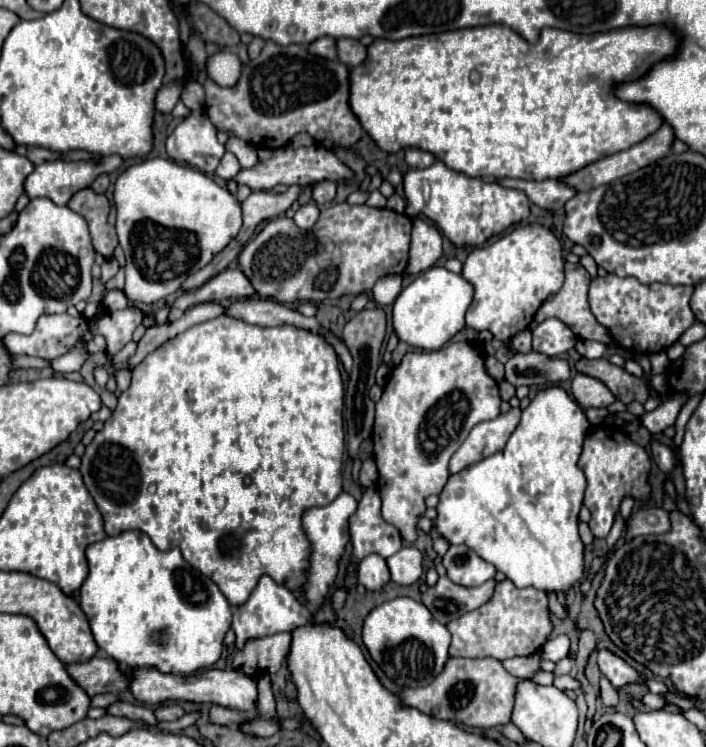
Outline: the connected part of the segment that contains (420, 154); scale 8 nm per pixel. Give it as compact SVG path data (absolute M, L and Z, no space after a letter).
M407 149L405 151L405 161L413 169L425 169L435 161L435 157L427 151L421 151L421 149Z

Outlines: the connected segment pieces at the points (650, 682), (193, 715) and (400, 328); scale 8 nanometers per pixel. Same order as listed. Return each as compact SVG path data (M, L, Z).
M647 679L647 689L651 693L657 693L657 695L665 695L665 693L677 693L675 687L669 687L665 685L663 681L655 681L655 679Z
M191 711L191 713L185 713L179 721L175 721L175 723L167 723L167 729L165 731L179 731L179 729L185 729L185 727L191 727L191 725L195 725L195 721L201 717L201 713L199 711Z
M431 267L417 275L395 299L393 327L401 341L435 351L465 327L465 313L473 301L473 285L445 267Z

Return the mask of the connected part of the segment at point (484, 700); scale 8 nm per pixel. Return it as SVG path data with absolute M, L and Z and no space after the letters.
M449 657L447 665L443 667L443 673L435 677L431 685L425 687L403 687L399 693L399 703L403 707L419 709L421 713L427 713L431 717L463 723L467 727L479 727L489 729L497 725L505 725L511 721L513 701L515 701L515 689L519 685L519 677L507 673L501 665L501 661L485 657L485 659L455 659Z

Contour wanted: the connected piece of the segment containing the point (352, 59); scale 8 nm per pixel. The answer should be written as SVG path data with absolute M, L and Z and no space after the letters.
M339 39L337 51L339 51L339 61L343 61L347 67L357 67L367 57L367 47L361 45L357 39Z

